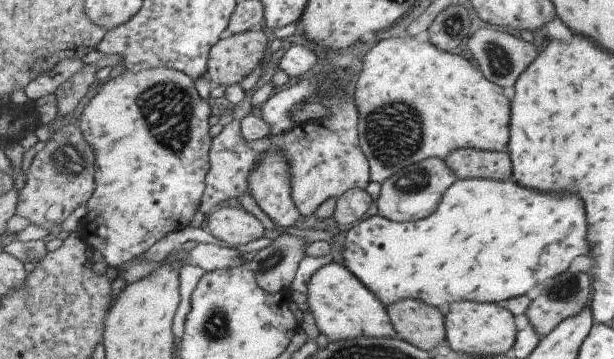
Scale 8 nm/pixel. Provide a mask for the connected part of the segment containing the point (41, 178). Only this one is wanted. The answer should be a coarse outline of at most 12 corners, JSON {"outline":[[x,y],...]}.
{"outline":[[69,119],[35,154],[17,215],[54,229],[96,189],[96,154]]}

